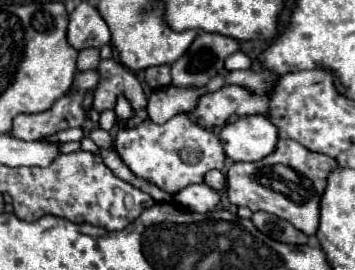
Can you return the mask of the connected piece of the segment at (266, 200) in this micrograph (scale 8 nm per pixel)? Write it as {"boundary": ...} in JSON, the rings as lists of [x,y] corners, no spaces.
{"boundary":[[[280,139],[274,153],[256,163],[232,163],[226,173],[228,199],[234,205],[250,207],[252,211],[268,211],[296,225],[306,235],[318,229],[318,205],[326,187],[326,177],[338,163],[322,153],[302,147],[294,139]]]}

